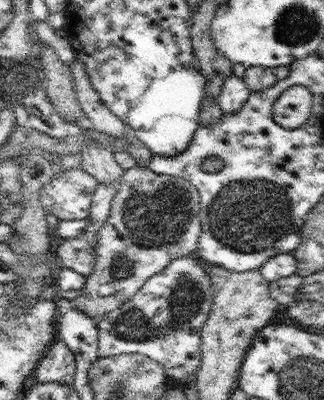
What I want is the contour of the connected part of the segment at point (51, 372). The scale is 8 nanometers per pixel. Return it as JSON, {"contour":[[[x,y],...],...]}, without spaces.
{"contour":[[[56,338],[38,362],[33,381],[73,384],[75,380],[75,359],[74,352],[69,350],[64,342]]]}

